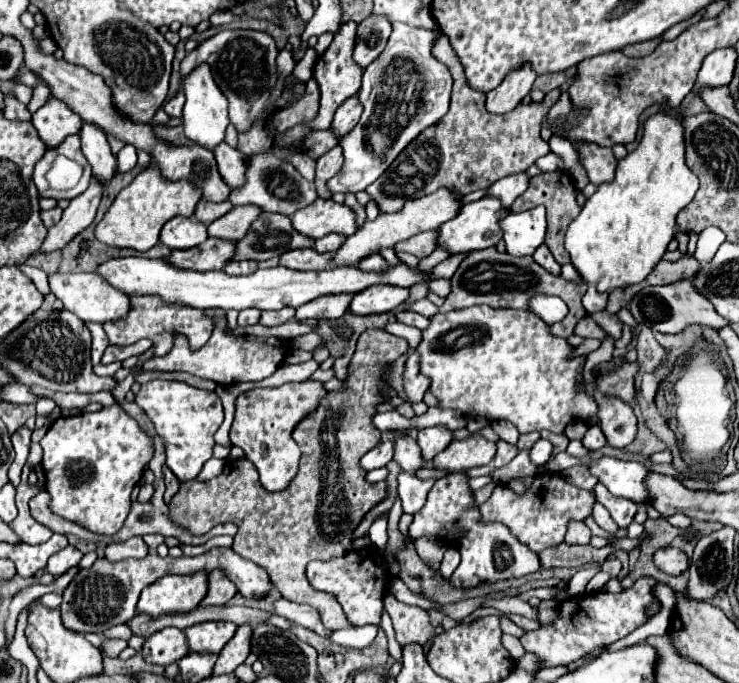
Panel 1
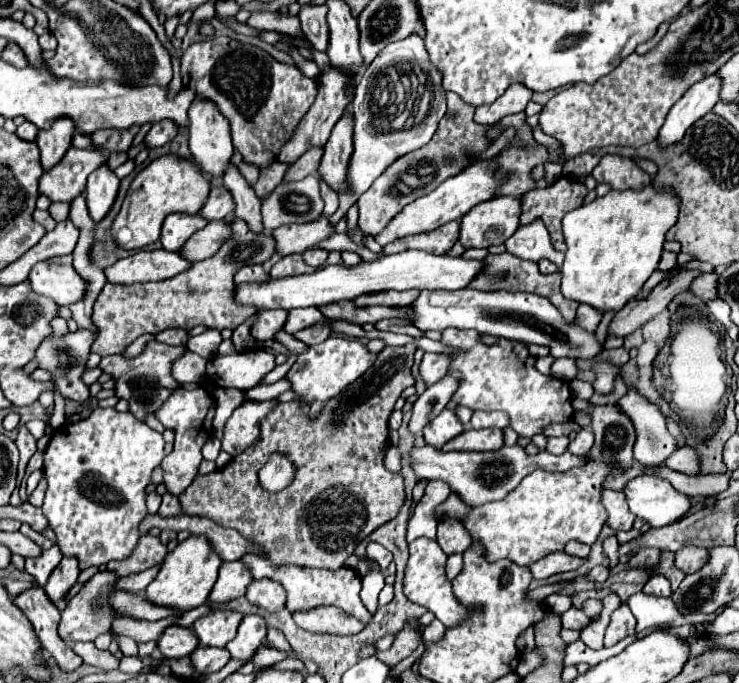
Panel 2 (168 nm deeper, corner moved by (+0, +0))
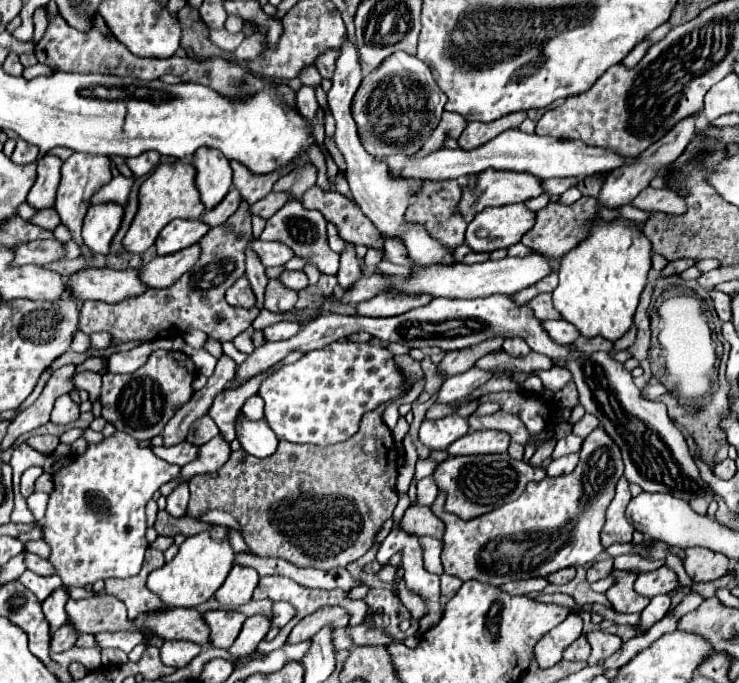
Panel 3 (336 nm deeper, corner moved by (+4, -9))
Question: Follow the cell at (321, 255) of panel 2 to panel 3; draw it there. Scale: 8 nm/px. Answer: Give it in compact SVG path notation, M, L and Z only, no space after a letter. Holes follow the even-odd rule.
M284 270L280 280L284 286L290 286L292 290L302 290L304 286L308 286L308 276L304 270Z

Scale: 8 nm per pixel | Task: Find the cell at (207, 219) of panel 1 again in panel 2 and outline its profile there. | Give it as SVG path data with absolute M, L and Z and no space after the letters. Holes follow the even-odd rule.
M214 183L208 201L200 209L200 215L208 221L218 221L228 217L232 211L234 211L234 199L230 197L230 191L222 183Z

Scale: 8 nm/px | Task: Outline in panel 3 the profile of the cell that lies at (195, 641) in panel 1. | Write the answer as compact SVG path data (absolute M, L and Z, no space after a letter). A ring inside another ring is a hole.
M226 610L206 612L204 622L210 628L210 646L228 650L234 644L244 620L246 616L240 612L226 612Z

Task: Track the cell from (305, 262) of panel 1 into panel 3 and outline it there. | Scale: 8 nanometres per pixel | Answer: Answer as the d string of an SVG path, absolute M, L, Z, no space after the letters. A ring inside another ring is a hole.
M278 278L268 280L266 292L264 292L264 308L272 312L288 312L294 308L298 300L298 292L292 288L286 288Z

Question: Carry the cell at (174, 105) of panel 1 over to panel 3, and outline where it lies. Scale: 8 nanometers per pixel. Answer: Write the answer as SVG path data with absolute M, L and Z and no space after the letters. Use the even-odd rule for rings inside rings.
M150 150L150 152L146 152L146 154L140 154L140 156L134 156L134 158L126 160L126 164L132 168L134 176L138 178L138 176L148 174L148 172L158 164L158 160L160 160L160 154L154 152L154 150Z

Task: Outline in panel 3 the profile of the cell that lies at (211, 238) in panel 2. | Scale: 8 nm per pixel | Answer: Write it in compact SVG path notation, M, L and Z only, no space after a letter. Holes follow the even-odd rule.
M194 244L186 250L180 250L178 254L168 256L156 256L152 262L142 266L142 278L146 278L146 284L150 288L166 288L178 282L182 274L186 274L200 258L202 250L200 244Z

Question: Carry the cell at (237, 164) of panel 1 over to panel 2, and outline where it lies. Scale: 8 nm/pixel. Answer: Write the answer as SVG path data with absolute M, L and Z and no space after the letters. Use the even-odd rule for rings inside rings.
M228 165L222 183L230 189L236 209L234 215L244 219L250 227L252 233L264 233L264 225L262 225L262 215L260 215L260 199L256 197L254 189L246 183L246 179L238 173L238 169L234 165Z

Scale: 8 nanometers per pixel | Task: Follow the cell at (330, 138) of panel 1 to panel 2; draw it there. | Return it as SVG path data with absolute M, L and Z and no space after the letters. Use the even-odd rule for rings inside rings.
M320 147L310 149L306 155L302 155L302 157L286 171L284 181L302 181L304 177L316 173L318 163L320 163L320 159L322 159L322 153L324 153L324 151L322 151Z

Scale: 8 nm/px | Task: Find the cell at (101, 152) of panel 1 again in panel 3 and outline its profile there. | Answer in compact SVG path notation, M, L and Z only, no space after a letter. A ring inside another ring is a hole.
M102 202L102 204L90 206L84 218L82 238L94 254L108 254L110 238L120 228L122 214L124 214L124 208L116 202Z

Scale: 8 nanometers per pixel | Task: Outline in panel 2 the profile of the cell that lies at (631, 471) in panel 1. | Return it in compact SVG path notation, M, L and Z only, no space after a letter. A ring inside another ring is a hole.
M642 475L632 479L626 489L630 511L652 527L666 527L680 521L692 507L690 499L678 493L666 479L658 475Z

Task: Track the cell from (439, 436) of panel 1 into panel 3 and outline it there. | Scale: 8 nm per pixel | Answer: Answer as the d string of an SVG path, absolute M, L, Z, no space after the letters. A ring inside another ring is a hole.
M450 414L440 420L424 420L420 426L420 442L430 450L446 450L466 432L468 422L458 414Z

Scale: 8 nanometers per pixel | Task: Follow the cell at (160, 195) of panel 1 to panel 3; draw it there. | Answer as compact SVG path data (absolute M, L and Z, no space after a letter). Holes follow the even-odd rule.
M178 160L172 164L158 164L156 170L142 182L138 192L138 212L122 240L122 246L128 252L134 252L134 254L146 252L154 244L160 230L174 218L196 220L202 216L204 204L200 200L200 192L194 186L194 176L196 176L194 166Z

